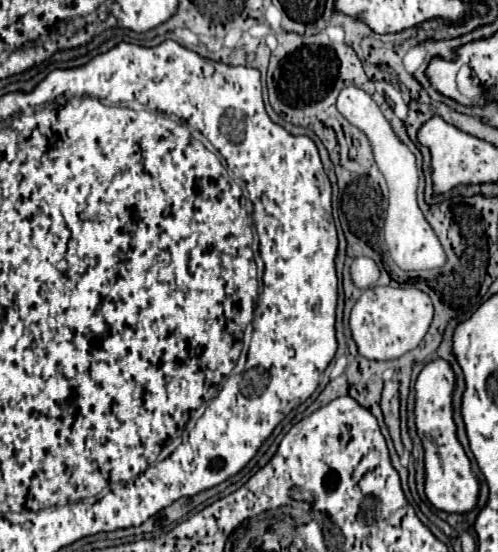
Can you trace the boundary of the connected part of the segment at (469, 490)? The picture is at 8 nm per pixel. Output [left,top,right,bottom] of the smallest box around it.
[415,360,479,512]

